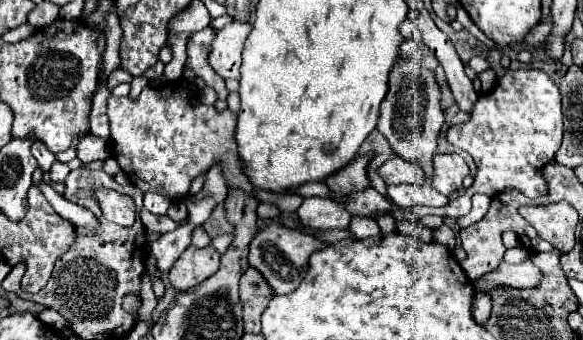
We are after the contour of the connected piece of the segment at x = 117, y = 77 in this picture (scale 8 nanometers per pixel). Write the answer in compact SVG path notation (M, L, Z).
M118 66L118 68L109 75L108 87L110 90L113 90L114 87L122 84L122 82L132 82L132 76L130 76L122 66Z

